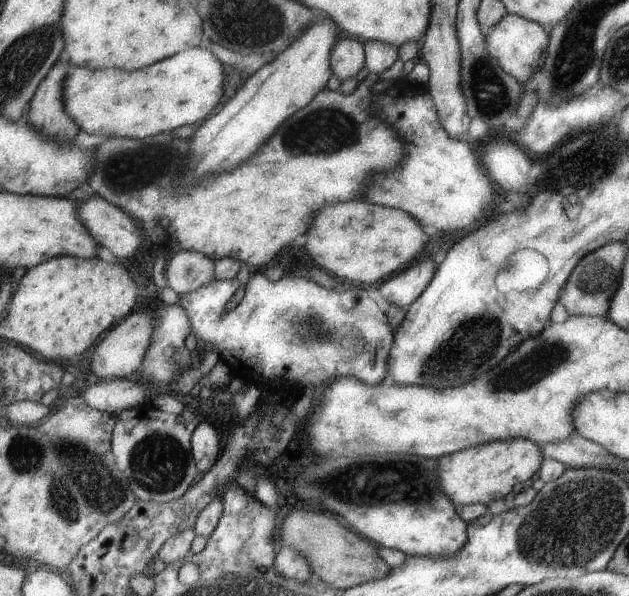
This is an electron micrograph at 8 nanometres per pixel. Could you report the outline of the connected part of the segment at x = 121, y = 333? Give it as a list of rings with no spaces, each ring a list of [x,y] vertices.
[[[139,310],[131,312],[127,318],[123,318],[117,326],[113,326],[107,334],[103,334],[101,342],[95,346],[91,358],[89,358],[89,369],[95,377],[103,381],[109,379],[131,378],[137,374],[139,366],[144,359],[149,340],[151,340],[151,318],[156,312],[149,310]]]

